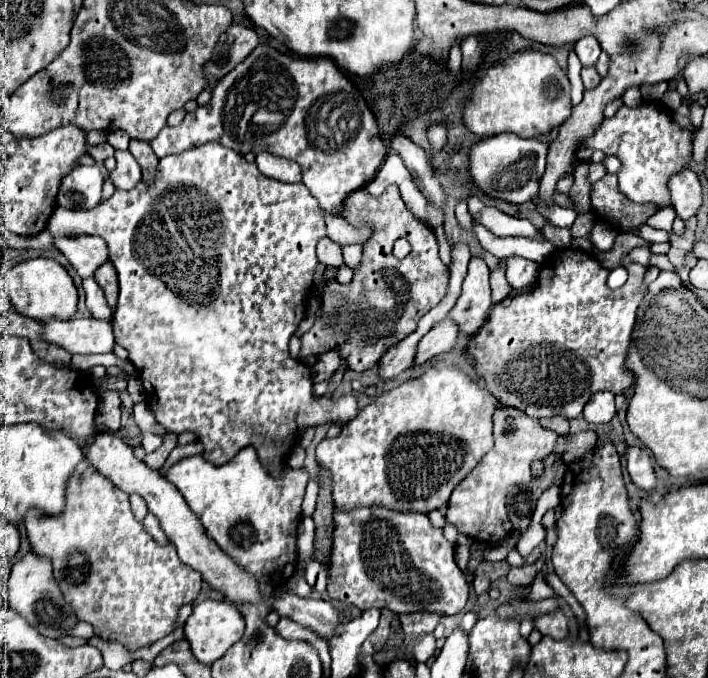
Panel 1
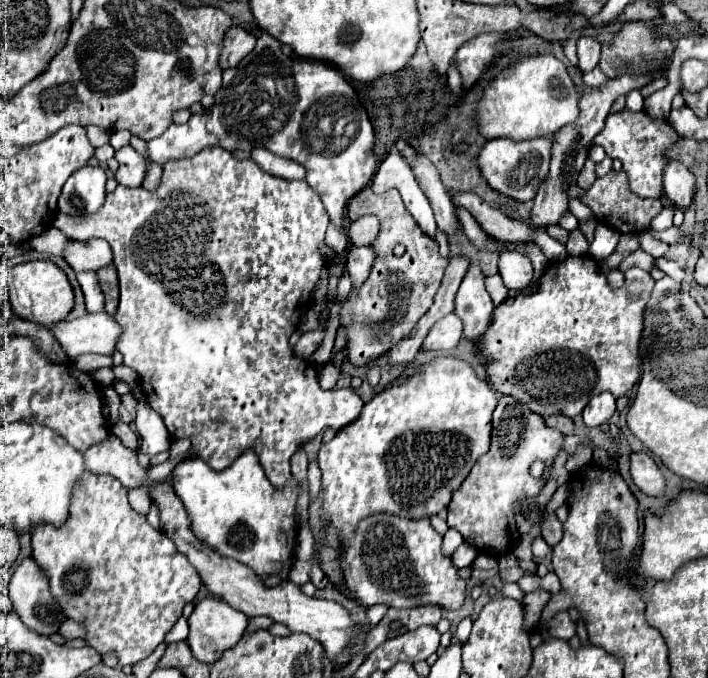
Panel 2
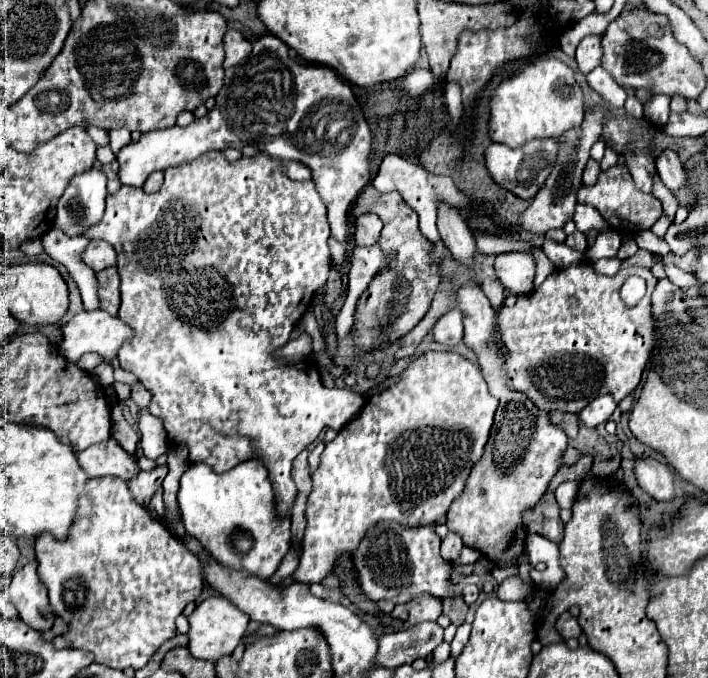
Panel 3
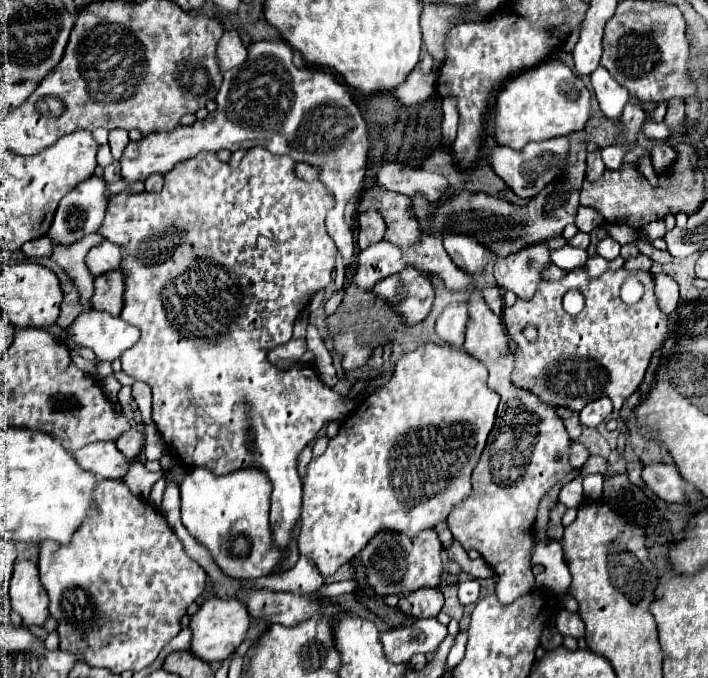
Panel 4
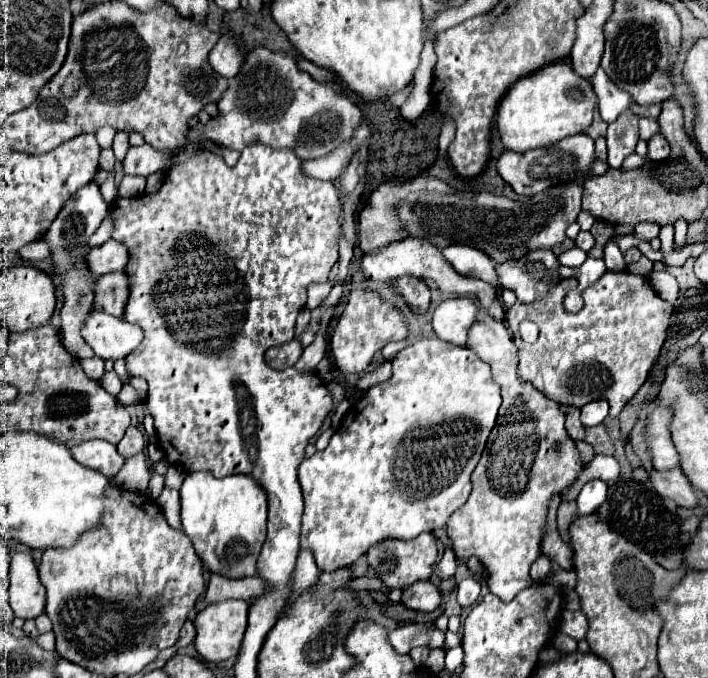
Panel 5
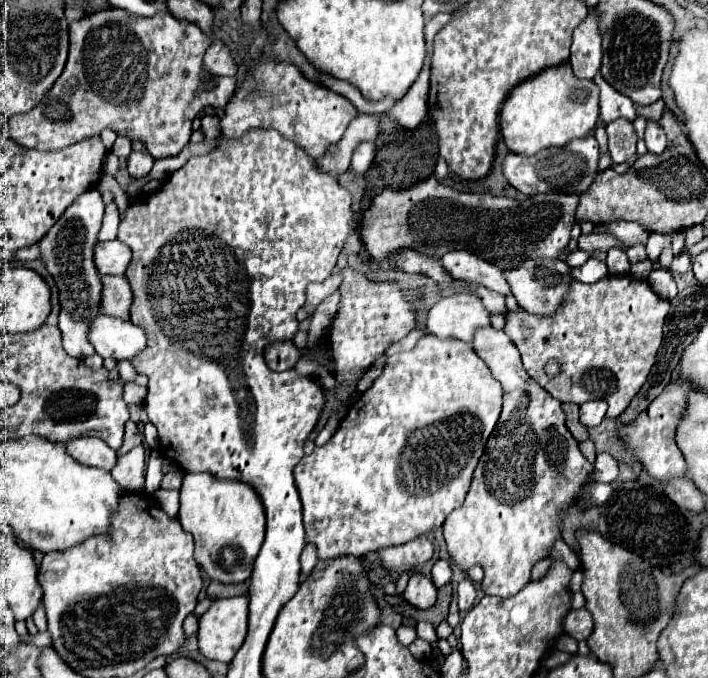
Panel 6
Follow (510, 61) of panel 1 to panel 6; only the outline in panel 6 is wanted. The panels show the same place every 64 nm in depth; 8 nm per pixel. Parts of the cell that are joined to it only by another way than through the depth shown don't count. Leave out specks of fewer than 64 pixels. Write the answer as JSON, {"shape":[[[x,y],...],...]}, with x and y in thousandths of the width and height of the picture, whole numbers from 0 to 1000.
{"shape":[[[791,94],[785,100],[766,103],[763,109],[757,109],[754,115],[746,115],[743,121],[732,124],[723,133],[723,139],[718,142],[718,147],[712,150],[712,156],[706,162],[706,195],[709,195],[709,204],[720,224],[751,230],[751,227],[760,227],[763,221],[791,218],[791,215],[799,215],[805,206],[836,198],[836,192],[842,189],[842,180],[845,180],[845,171],[847,171],[845,153],[847,153],[845,127],[839,124],[839,118],[819,118],[808,109],[805,94]]]}

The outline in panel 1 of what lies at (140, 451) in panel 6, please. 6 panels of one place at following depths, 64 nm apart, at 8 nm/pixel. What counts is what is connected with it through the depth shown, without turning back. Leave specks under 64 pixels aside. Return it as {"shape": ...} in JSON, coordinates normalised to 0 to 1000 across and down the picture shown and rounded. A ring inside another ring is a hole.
{"shape":[[[268,652],[268,655],[263,655],[263,658],[254,658],[254,661],[246,661],[243,664],[243,670],[237,673],[237,678],[234,678],[234,684],[223,693],[229,702],[237,696],[237,690],[240,687],[246,687],[251,678],[257,678],[257,676],[266,676],[266,673],[274,673],[274,670],[285,670],[285,655],[282,652]],[[186,729],[186,732],[184,732],[184,743],[186,743],[189,761],[192,761],[195,767],[203,767],[203,761],[209,758],[209,746],[206,746],[203,735],[198,735],[195,729]]]}

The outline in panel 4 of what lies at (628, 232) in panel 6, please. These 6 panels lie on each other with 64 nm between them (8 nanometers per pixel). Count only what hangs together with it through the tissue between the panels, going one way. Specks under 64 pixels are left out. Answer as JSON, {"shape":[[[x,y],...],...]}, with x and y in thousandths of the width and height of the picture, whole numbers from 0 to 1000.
{"shape":[[[927,324],[927,327],[918,327],[907,336],[907,345],[912,345],[918,354],[927,354],[927,351],[935,351],[938,348],[938,327],[935,324]]]}

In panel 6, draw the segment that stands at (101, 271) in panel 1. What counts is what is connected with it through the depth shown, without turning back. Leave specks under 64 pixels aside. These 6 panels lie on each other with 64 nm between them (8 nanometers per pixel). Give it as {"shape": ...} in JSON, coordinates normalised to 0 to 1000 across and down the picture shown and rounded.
{"shape":[[[147,407],[144,410],[144,451],[141,460],[169,472],[184,472],[186,428],[178,407]]]}

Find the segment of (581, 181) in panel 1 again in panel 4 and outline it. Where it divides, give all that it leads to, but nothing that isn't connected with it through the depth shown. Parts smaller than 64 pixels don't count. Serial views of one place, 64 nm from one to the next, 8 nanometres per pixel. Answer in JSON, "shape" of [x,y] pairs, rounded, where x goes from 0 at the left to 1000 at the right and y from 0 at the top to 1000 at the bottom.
{"shape":[[[845,218],[845,221],[839,221],[836,227],[831,227],[831,248],[828,248],[828,265],[845,265],[845,263],[850,263],[850,257],[853,257],[853,251],[856,251],[856,245],[853,245],[853,239],[850,239],[850,218]]]}

